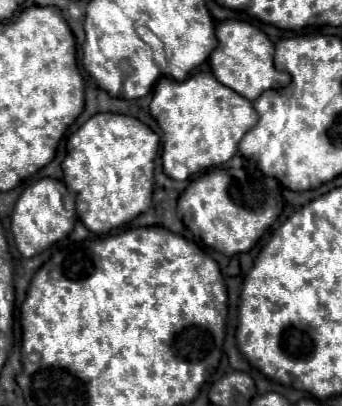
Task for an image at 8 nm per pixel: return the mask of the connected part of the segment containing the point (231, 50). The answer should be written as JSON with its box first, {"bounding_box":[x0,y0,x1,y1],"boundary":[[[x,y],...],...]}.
{"bounding_box":[209,20,289,100],"boundary":[[[225,20],[225,22],[217,24],[215,34],[217,40],[219,40],[219,44],[217,44],[215,52],[211,54],[209,62],[211,62],[211,70],[213,70],[215,78],[221,84],[225,84],[231,90],[239,92],[247,100],[255,100],[265,90],[273,90],[273,88],[285,86],[289,82],[289,74],[279,72],[273,66],[275,45],[271,43],[272,41],[267,38],[267,34],[263,30],[255,28],[249,22]]]}

